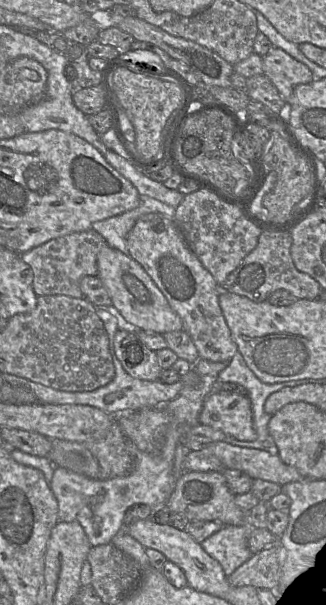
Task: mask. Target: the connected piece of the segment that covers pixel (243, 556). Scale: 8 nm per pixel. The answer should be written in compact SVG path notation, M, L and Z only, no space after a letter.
M248 522L240 526L224 526L200 543L220 563L227 577L254 555L248 547L250 530Z

